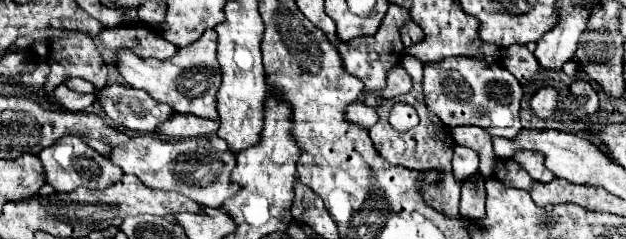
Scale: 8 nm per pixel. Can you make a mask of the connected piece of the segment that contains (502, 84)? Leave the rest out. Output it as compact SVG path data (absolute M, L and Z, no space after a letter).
M448 58L434 66L424 66L424 102L432 114L448 128L480 126L490 136L514 140L522 130L518 112L522 100L520 82L502 66L486 66L478 58Z

